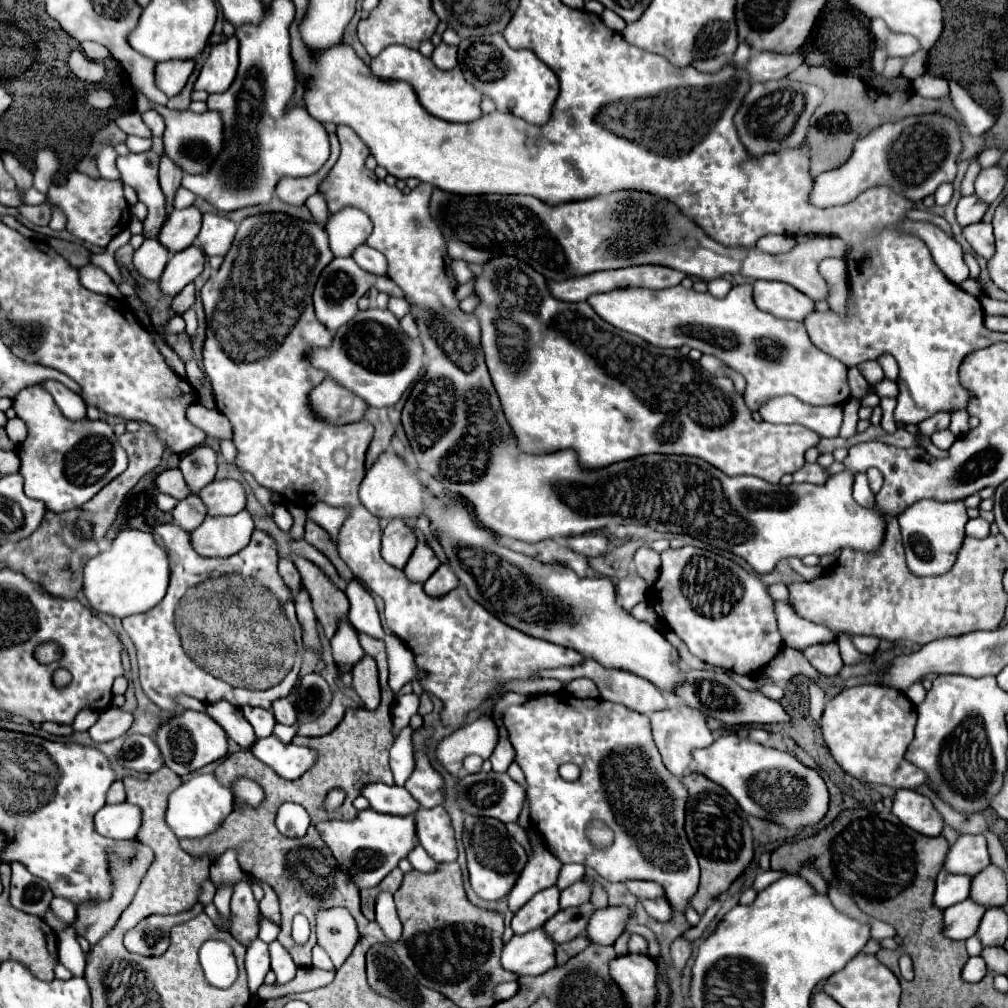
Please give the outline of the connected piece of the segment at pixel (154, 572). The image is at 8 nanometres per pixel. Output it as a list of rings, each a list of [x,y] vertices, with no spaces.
[[[122,530],[112,548],[94,556],[84,566],[84,594],[90,606],[110,616],[126,618],[154,608],[166,594],[170,582],[170,562],[162,546],[156,544],[152,532]]]

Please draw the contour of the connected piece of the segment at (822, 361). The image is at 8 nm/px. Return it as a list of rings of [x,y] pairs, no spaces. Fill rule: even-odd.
[[[742,284],[734,286],[726,298],[714,298],[712,294],[696,292],[696,290],[686,290],[684,286],[672,286],[666,290],[644,290],[644,288],[620,288],[612,290],[606,294],[596,294],[588,298],[590,306],[596,310],[596,314],[606,320],[608,324],[636,334],[650,342],[652,346],[660,348],[698,348],[702,354],[712,354],[720,358],[724,364],[730,368],[738,370],[746,378],[746,404],[752,412],[758,412],[758,408],[770,400],[770,396],[796,396],[804,404],[812,406],[824,406],[824,404],[844,404],[850,398],[850,386],[848,386],[848,368],[828,356],[826,352],[818,350],[808,334],[802,322],[794,320],[782,320],[776,318],[768,312],[762,312],[752,298],[752,284]]]

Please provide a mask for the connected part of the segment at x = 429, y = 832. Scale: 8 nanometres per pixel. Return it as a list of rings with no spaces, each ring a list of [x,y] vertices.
[[[436,806],[436,808],[430,808],[430,810],[420,808],[414,816],[416,816],[420,846],[438,862],[454,862],[458,858],[458,850],[456,850],[456,840],[454,840],[454,828],[452,828],[450,816],[444,810],[444,806]]]

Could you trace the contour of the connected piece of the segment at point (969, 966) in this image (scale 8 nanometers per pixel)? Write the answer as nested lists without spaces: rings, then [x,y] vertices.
[[[974,956],[966,962],[964,970],[962,970],[962,978],[966,982],[980,982],[984,976],[986,976],[988,968],[986,968],[986,962],[982,956]]]

